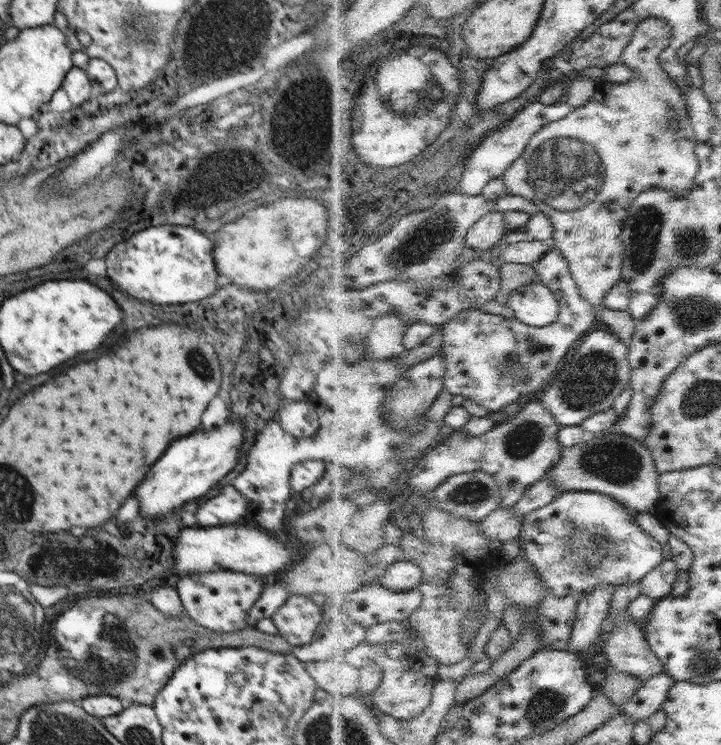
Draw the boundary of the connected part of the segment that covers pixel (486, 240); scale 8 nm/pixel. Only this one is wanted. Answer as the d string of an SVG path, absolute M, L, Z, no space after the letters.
M490 211L484 215L469 232L469 246L475 250L491 250L503 243L510 233L506 217L506 212L502 211Z

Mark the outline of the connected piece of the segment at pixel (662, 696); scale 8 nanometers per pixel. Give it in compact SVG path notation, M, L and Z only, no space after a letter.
M666 672L656 675L650 681L644 682L636 695L632 697L623 707L625 712L635 720L648 721L650 716L663 710L664 703L671 694L671 688L676 684L676 677L672 673Z

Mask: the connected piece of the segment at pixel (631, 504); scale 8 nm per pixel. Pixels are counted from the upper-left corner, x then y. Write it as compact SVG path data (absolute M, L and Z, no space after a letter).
M605 431L565 451L548 477L561 491L603 492L617 498L636 513L655 513L662 496L661 475L657 459L646 442Z

